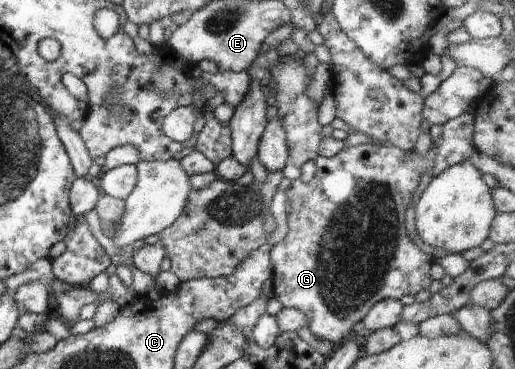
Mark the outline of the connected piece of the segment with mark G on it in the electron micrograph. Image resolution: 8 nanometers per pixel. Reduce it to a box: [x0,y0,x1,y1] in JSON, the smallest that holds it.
[270,113,476,348]

